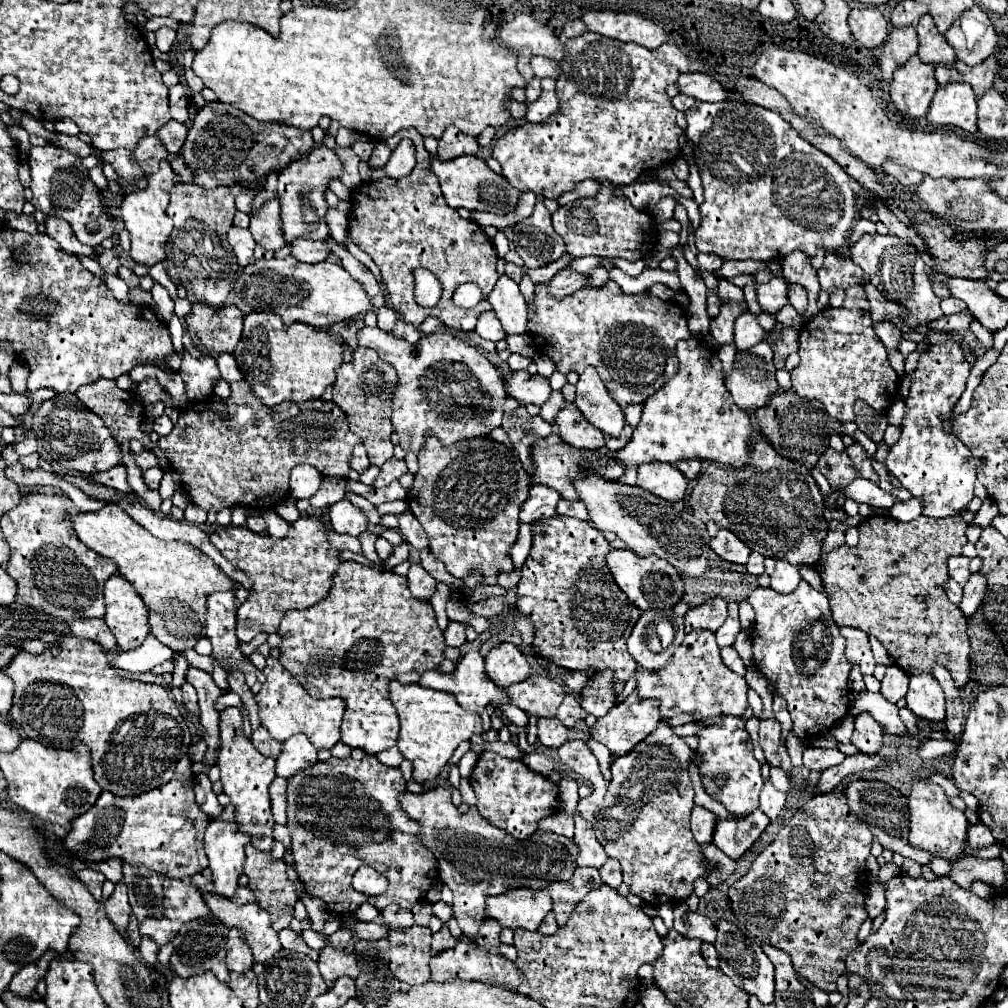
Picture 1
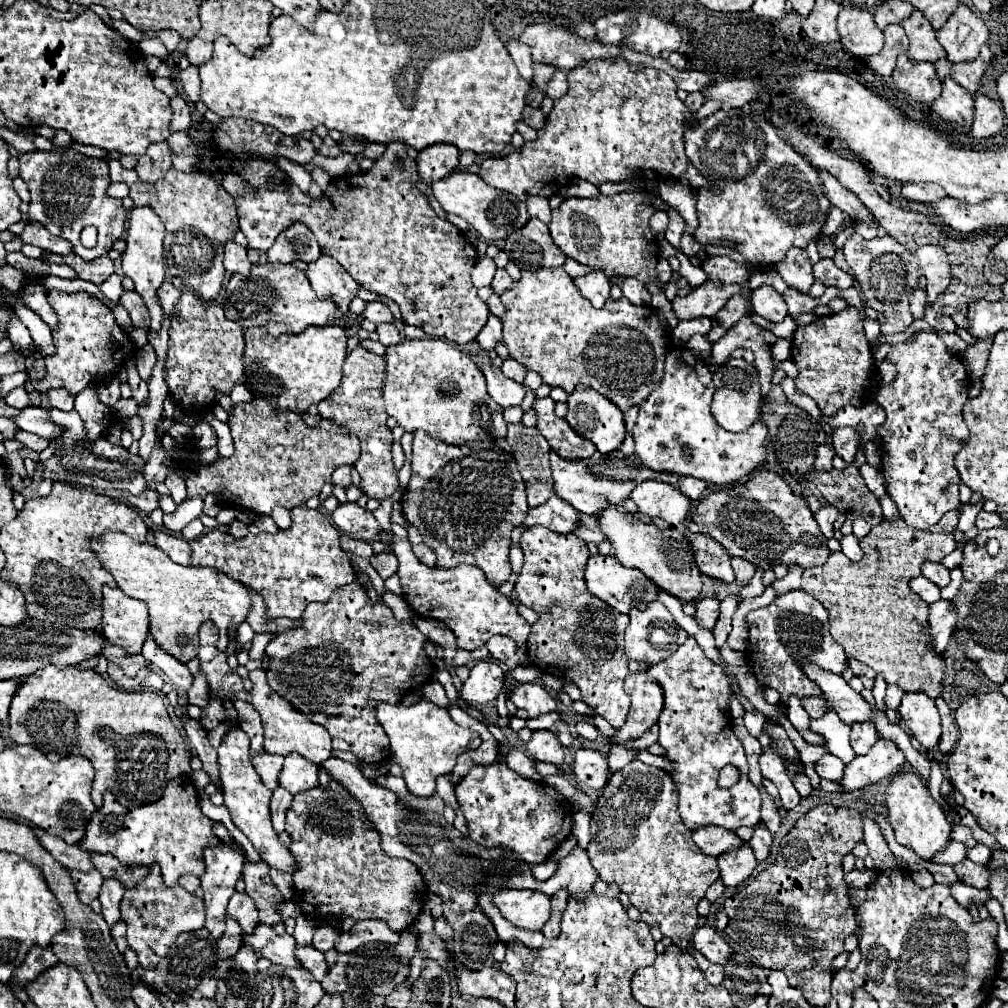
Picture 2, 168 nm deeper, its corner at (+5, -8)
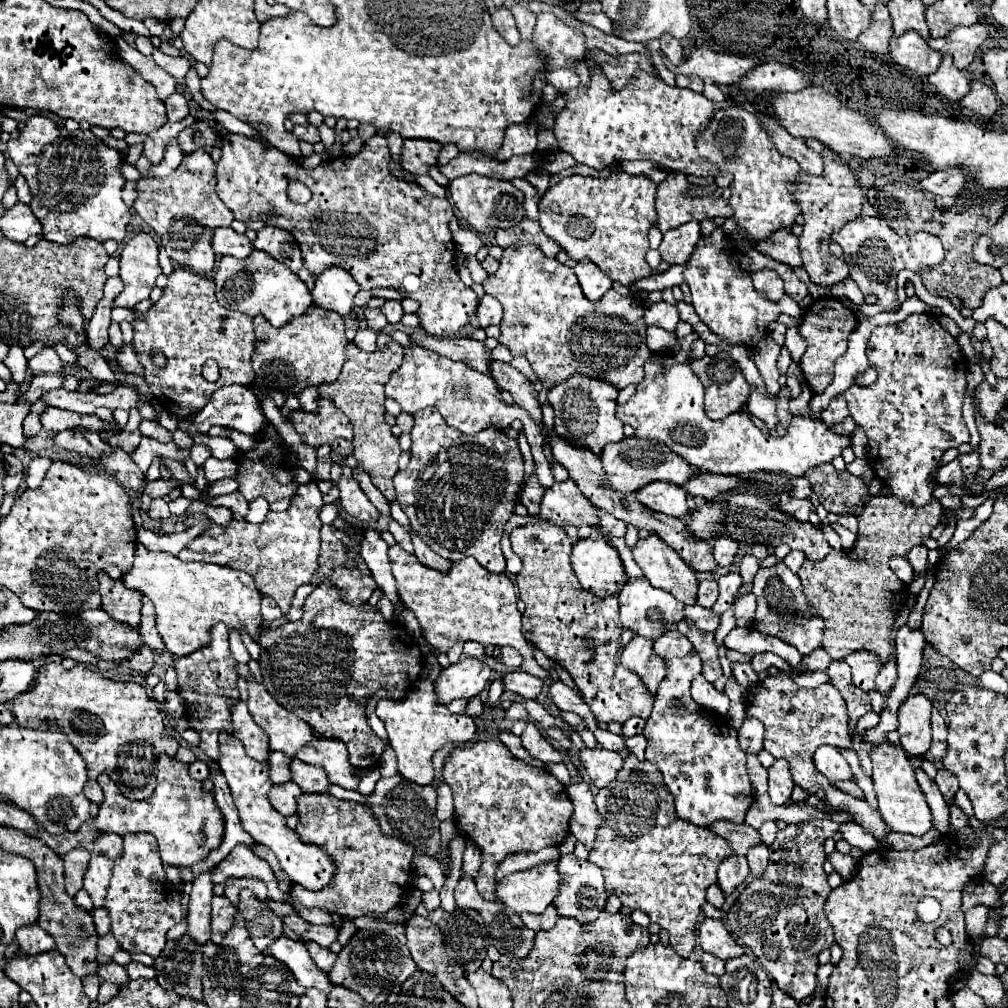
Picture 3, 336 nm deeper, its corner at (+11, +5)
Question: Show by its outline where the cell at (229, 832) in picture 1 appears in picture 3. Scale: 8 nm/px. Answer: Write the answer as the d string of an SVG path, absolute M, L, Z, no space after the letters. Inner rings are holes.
M211 871L201 873L189 895L189 909L187 909L187 935L193 937L199 945L205 945L211 937L211 897L213 897L213 883Z

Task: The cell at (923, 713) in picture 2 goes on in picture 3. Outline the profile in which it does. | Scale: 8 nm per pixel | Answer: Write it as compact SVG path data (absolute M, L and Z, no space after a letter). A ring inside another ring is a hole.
M911 695L899 711L901 747L909 757L923 757L931 747L931 701L923 695Z

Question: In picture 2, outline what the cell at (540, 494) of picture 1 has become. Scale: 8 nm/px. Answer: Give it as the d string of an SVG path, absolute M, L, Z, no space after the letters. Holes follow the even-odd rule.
M553 494L543 506L529 508L529 514L527 514L523 526L539 524L553 532L567 534L567 532L573 532L577 522L579 522L579 512Z

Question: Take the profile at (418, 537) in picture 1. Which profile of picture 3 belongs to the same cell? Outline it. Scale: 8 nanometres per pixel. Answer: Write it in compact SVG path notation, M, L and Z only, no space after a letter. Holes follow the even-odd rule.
M411 533L411 539L413 539L413 545L415 545L415 557L417 557L425 567L447 573L447 569L449 569L449 565L451 565L449 559L443 559L441 555L437 555L435 551L431 551L431 549L417 537L417 533Z

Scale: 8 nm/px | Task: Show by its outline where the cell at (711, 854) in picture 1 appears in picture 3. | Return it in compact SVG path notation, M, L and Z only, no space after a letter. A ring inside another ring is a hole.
M711 885L711 887L707 889L707 901L709 901L713 907L721 909L723 903L725 903L725 895L723 895L723 891L721 891L717 885Z

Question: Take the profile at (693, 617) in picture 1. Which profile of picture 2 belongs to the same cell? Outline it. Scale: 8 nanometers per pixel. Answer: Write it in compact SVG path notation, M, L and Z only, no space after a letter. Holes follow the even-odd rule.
M703 598L695 604L695 620L699 626L713 630L717 618L719 618L719 600L717 598Z

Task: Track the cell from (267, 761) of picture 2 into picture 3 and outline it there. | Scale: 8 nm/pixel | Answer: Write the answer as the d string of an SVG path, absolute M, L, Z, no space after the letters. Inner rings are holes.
M273 751L269 755L269 769L271 769L271 781L273 783L285 783L291 781L291 771L289 771L289 761L293 761L285 753Z

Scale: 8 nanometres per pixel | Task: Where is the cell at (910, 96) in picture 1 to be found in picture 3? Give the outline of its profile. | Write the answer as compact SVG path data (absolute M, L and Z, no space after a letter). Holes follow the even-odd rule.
M907 31L901 37L891 39L891 57L895 63L919 73L919 75L931 75L937 71L941 63L941 53L931 51L925 39L921 35Z

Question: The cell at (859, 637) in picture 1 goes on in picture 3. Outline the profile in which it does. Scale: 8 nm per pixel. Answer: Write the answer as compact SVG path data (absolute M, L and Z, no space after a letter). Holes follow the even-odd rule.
M855 651L845 657L849 667L853 669L853 681L863 691L875 691L875 677L881 671L881 661L877 661L877 655L867 651Z

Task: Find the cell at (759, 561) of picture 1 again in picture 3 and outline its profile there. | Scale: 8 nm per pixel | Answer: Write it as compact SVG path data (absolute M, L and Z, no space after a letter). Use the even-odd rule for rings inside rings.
M721 535L715 543L713 543L713 555L715 555L715 561L721 565L721 567L729 567L735 559L735 553L737 553L737 543L725 535Z

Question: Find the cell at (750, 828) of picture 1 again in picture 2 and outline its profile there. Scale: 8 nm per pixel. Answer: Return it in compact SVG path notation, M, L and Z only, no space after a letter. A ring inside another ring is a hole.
M743 840L743 846L735 850L735 854L723 854L723 858L717 858L721 880L725 886L739 886L755 868L757 860L749 846L749 842Z

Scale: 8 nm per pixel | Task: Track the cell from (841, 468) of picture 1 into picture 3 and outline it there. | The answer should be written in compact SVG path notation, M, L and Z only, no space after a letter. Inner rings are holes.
M831 463L817 465L805 473L819 503L835 515L861 515L869 491L859 477L839 473Z

